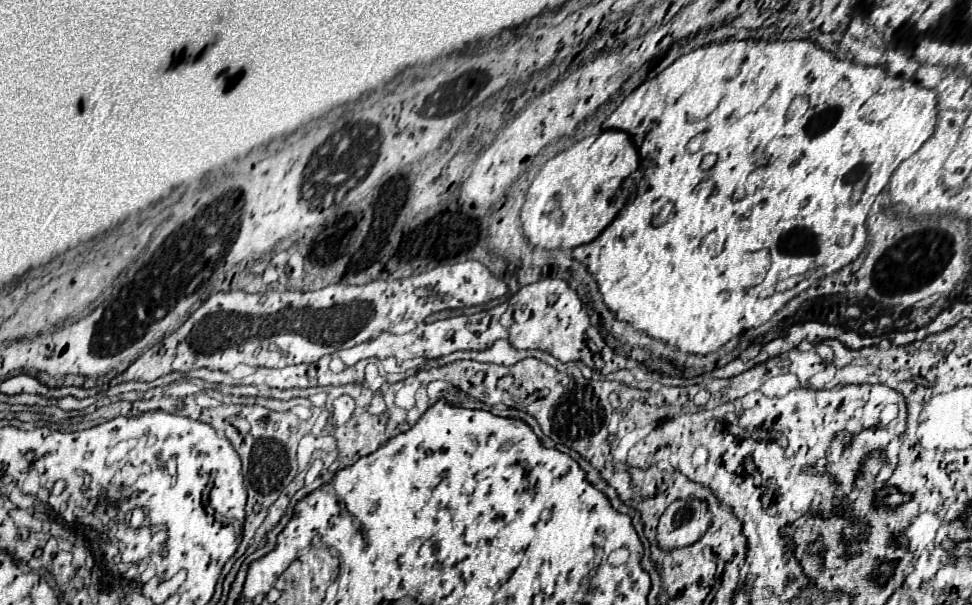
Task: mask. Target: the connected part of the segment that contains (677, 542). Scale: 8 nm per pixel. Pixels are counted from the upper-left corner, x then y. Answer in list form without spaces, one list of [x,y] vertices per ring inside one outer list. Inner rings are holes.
[[[680,499],[674,501],[660,517],[658,545],[662,549],[676,549],[696,543],[710,525],[710,513],[704,501]]]

